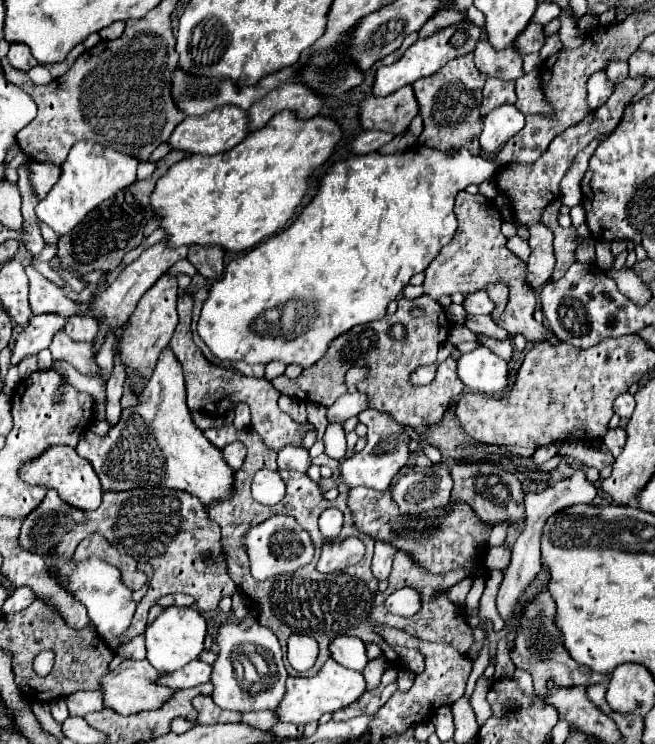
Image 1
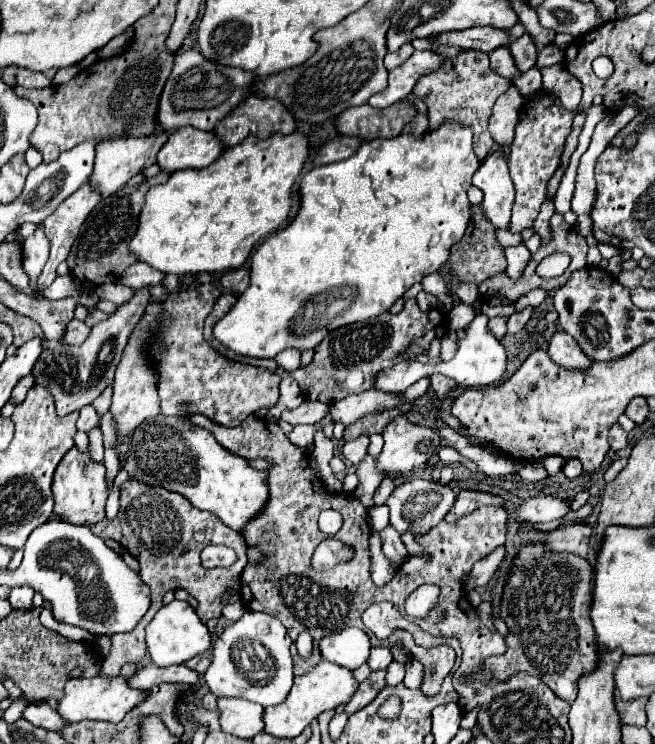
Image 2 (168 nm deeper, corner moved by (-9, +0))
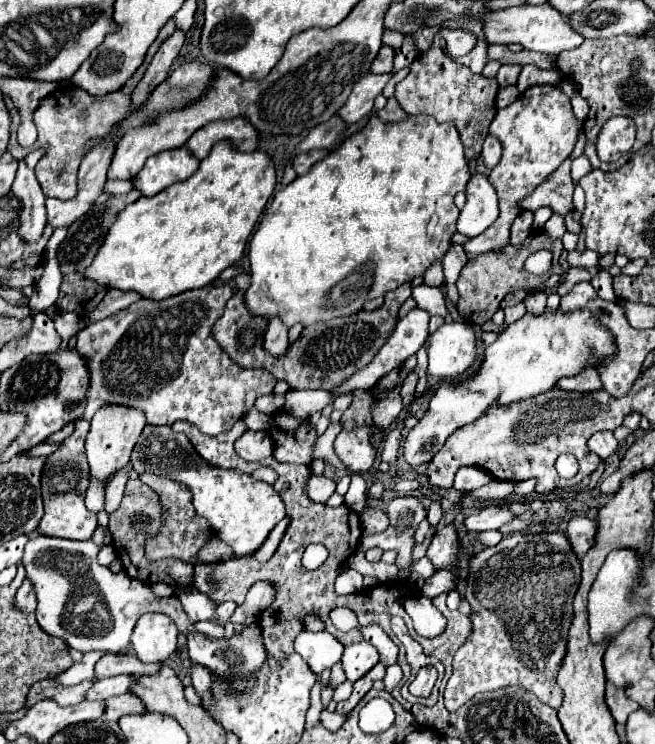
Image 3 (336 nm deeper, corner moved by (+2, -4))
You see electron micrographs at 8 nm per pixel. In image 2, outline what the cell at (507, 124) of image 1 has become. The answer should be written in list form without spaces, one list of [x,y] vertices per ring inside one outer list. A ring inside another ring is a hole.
[[[497,150],[493,158],[485,158],[473,174],[473,186],[483,192],[481,212],[495,228],[507,228],[511,218],[511,206],[515,198],[515,186],[509,176],[505,154]]]

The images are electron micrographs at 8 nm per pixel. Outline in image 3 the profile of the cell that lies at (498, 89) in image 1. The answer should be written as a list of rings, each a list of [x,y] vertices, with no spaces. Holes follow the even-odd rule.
[[[486,136],[484,148],[482,148],[482,154],[480,154],[480,158],[484,160],[484,164],[488,168],[494,168],[498,164],[500,156],[502,156],[502,144],[494,136]]]

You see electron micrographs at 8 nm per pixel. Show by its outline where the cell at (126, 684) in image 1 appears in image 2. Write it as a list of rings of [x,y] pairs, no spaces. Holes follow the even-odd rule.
[[[93,676],[93,678],[79,678],[79,680],[69,680],[65,684],[63,690],[63,698],[57,704],[57,712],[59,716],[67,722],[67,724],[75,724],[81,720],[107,720],[107,722],[121,722],[123,716],[135,706],[139,704],[139,700],[143,700],[143,692],[141,690],[133,690],[127,688],[127,678],[115,676],[113,680],[101,678],[101,676]]]

